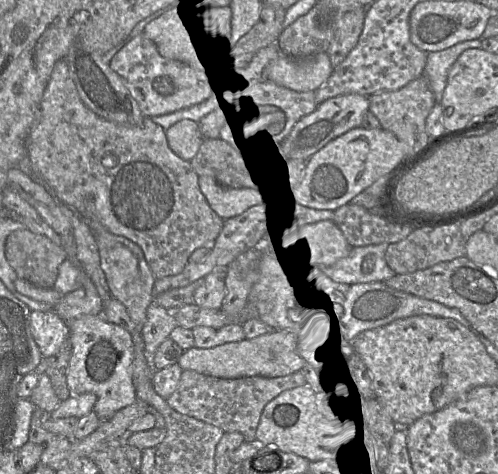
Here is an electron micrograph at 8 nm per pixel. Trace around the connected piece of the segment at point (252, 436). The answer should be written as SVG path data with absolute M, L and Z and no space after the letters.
M183 370L175 392L166 399L177 412L218 427L224 433L239 432L245 442L256 440L256 431L264 407L280 393L303 386L299 372L275 378L250 376L235 379L221 379Z

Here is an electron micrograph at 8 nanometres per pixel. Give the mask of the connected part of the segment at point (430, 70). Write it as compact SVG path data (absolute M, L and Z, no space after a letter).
M474 39L457 43L441 51L427 53L427 62L423 75L427 78L434 93L435 102L441 103L449 70L460 54L467 49L481 47L482 41Z

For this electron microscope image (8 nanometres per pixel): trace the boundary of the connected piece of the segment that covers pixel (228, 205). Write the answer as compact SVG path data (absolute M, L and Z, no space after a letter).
M209 176L198 177L199 189L211 210L221 219L227 220L247 210L254 200L254 191L227 188Z

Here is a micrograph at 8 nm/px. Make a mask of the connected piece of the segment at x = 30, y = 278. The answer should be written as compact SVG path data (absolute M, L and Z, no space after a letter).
M27 228L9 234L5 257L18 278L46 289L54 286L59 267L68 258L61 245Z

